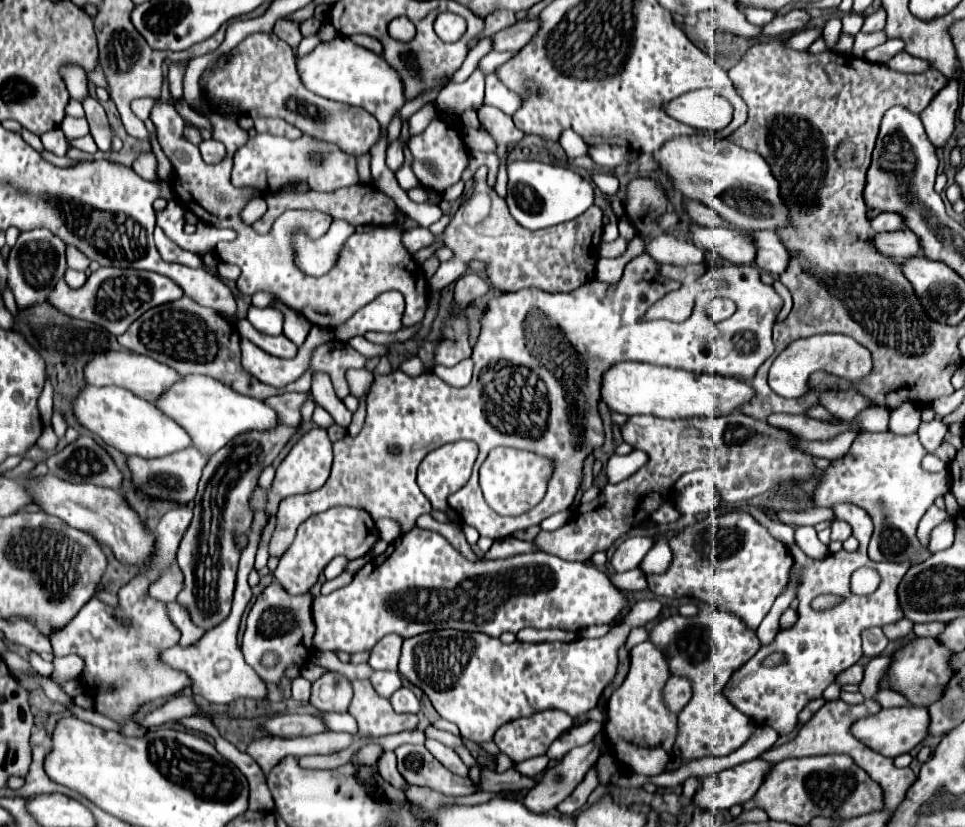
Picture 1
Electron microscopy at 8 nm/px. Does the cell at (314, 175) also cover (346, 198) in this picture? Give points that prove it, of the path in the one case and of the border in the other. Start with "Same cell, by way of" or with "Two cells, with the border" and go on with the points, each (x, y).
Two cells, with the border (310, 190), (317, 191), (319, 193), (332, 193), (333, 191), (338, 191), (345, 187), (352, 187), (353, 185), (358, 185), (362, 182)

